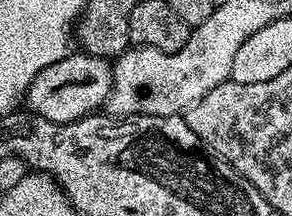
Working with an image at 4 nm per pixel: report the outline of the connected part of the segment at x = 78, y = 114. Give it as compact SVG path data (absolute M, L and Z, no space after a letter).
M64 55L61 61L50 63L30 80L25 96L26 110L54 123L76 123L86 115L96 114L106 104L111 92L111 69L108 60L96 55Z

